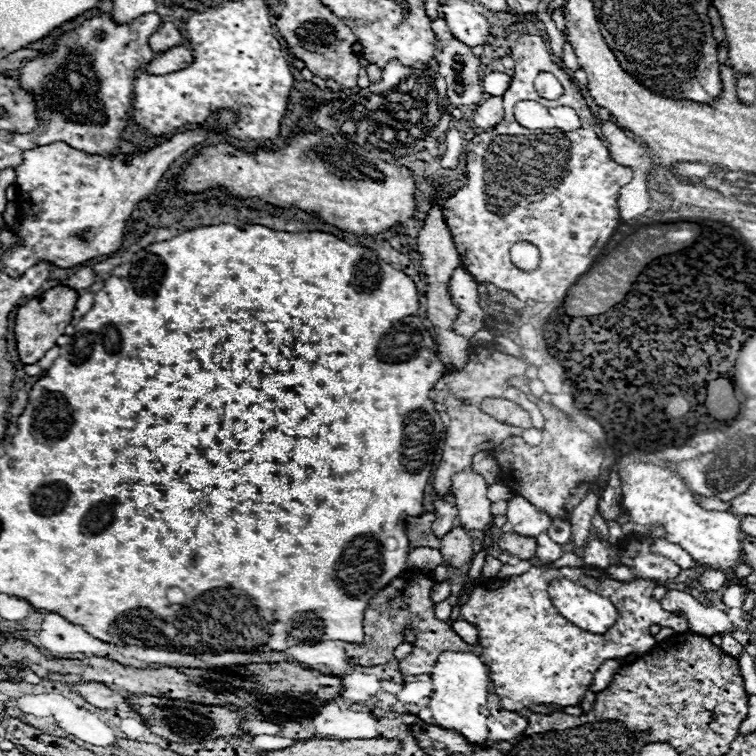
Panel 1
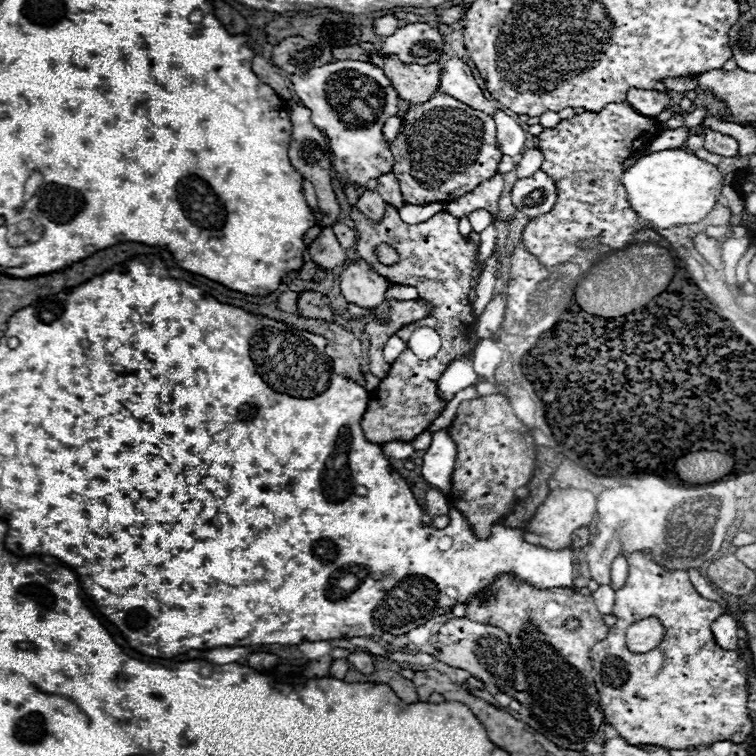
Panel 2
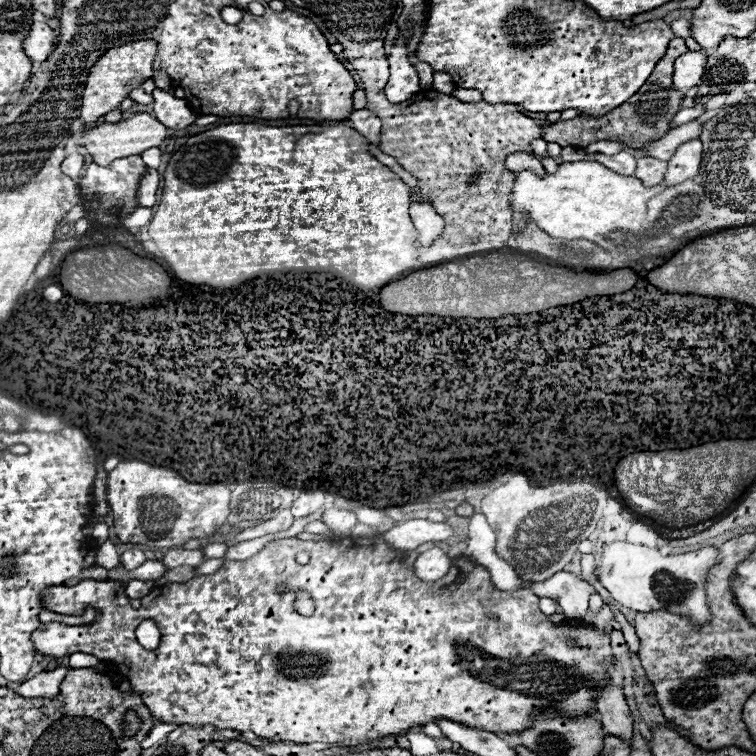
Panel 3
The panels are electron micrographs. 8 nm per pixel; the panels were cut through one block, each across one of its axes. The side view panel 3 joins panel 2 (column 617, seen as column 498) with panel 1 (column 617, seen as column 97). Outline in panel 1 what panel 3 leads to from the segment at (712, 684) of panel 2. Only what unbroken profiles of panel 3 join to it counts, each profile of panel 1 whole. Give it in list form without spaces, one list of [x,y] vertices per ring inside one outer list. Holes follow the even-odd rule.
[[[538,566],[528,570],[526,574],[514,576],[514,578],[490,578],[482,586],[476,586],[470,594],[470,598],[460,606],[460,618],[468,620],[478,628],[478,646],[480,656],[484,664],[490,670],[490,680],[494,682],[494,692],[500,698],[502,708],[520,712],[522,708],[530,704],[558,704],[558,706],[576,706],[582,702],[584,694],[588,692],[592,684],[592,674],[598,670],[598,666],[608,658],[624,658],[630,654],[646,654],[654,645],[653,636],[650,634],[650,626],[657,624],[660,627],[670,627],[677,633],[688,632],[688,623],[674,613],[662,609],[660,602],[652,598],[652,592],[656,584],[652,580],[634,580],[634,582],[618,582],[606,576],[600,568],[546,568]],[[552,578],[572,578],[572,582],[578,582],[580,586],[586,586],[588,590],[594,590],[596,594],[602,594],[604,598],[610,598],[618,610],[616,624],[606,634],[590,634],[568,622],[564,616],[558,614],[552,600],[548,598],[548,584]]]

